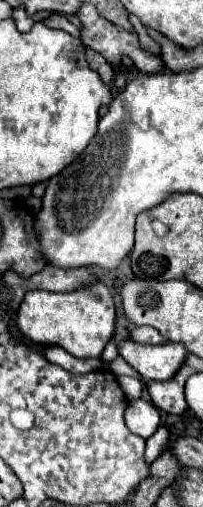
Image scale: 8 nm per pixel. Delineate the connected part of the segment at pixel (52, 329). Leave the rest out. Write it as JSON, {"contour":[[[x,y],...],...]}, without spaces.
{"contour":[[[96,280],[74,292],[28,292],[18,310],[18,328],[36,344],[62,346],[76,358],[100,358],[104,346],[114,334],[114,318],[112,294],[104,282]]]}

